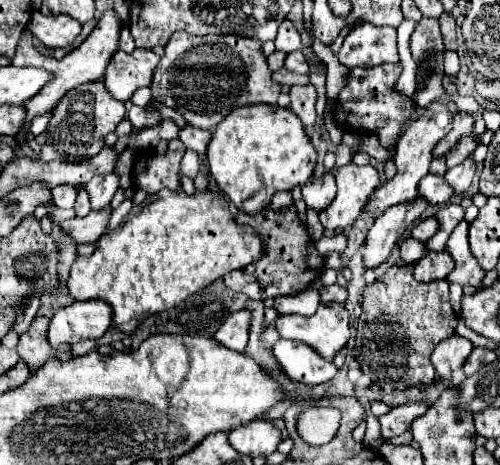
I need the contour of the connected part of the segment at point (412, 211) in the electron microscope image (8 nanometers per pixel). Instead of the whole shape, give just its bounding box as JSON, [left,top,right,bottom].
[363,197,429,269]

